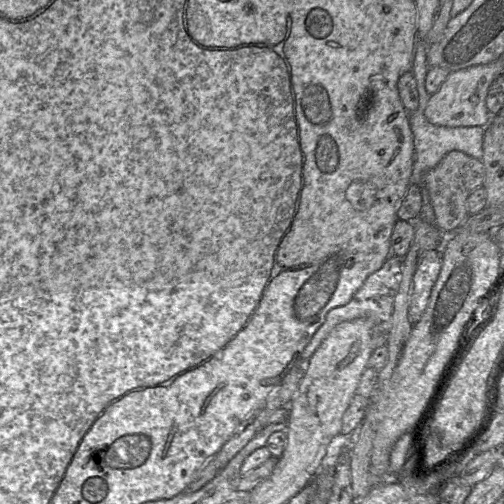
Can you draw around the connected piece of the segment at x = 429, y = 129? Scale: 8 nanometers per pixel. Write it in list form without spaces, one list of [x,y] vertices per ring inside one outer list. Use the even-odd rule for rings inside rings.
[[[418,109],[409,113],[410,128],[414,137],[414,162],[410,183],[420,187],[422,195],[422,206],[419,218],[423,221],[435,224],[435,214],[430,201],[429,193],[423,185],[423,175],[434,168],[441,159],[449,152],[457,150],[477,159],[483,157],[484,127],[444,127],[431,124],[424,115],[425,109]]]

